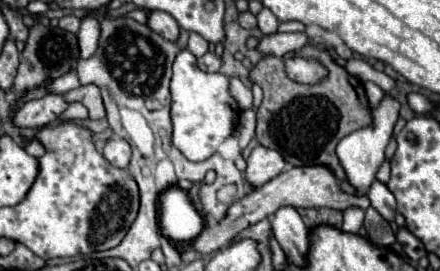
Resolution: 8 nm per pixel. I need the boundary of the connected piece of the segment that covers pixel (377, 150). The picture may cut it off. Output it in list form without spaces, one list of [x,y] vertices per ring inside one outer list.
[[[385,96],[375,108],[373,108],[373,122],[361,130],[355,130],[351,132],[349,136],[345,136],[339,146],[337,146],[337,156],[341,160],[341,166],[345,168],[347,176],[349,176],[349,182],[357,188],[357,194],[365,194],[367,188],[371,186],[371,182],[375,180],[375,172],[377,168],[381,166],[381,162],[385,160],[385,148],[389,144],[389,138],[393,134],[393,126],[399,118],[399,108],[401,104],[391,98],[391,96]]]

